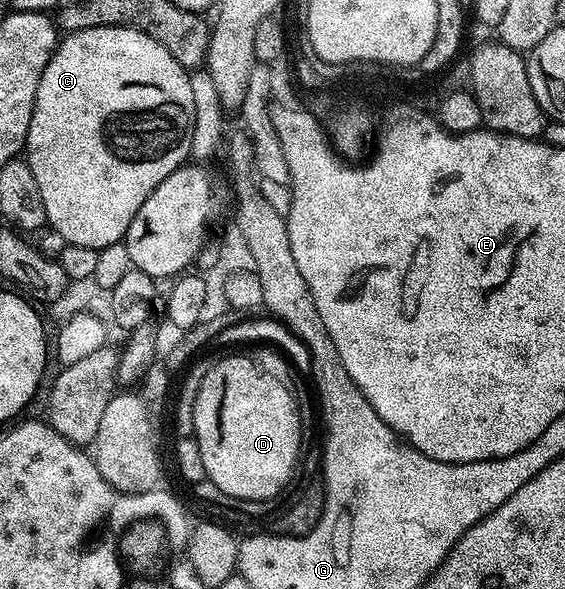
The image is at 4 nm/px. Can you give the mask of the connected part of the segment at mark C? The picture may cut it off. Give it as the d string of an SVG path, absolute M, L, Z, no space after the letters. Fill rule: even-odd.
M102 27L101 29L85 29L84 31L72 31L60 38L55 52L51 54L49 65L45 65L45 73L41 73L41 81L37 85L37 97L33 117L29 121L29 133L27 134L27 146L25 148L25 162L37 181L37 190L41 193L41 201L45 201L45 217L47 227L55 230L60 235L63 243L73 245L85 245L86 247L101 248L105 245L124 242L127 238L127 230L137 217L137 209L145 205L149 193L169 177L178 167L188 162L191 154L191 142L194 129L194 105L193 97L197 93L197 87L191 84L188 68L176 61L173 53L165 49L153 37L141 33L132 27Z

